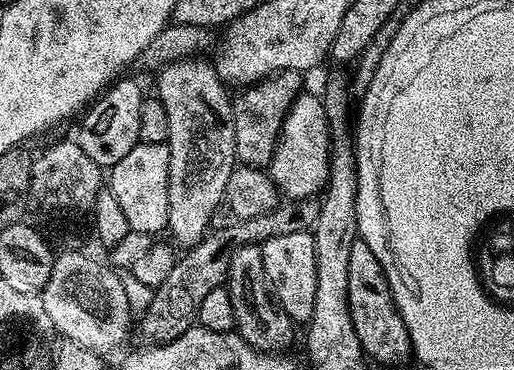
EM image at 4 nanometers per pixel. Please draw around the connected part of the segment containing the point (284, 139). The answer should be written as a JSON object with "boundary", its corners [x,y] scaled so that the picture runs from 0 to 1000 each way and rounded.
{"boundary":[[[588,249],[560,297],[518,468],[529,500],[554,538],[615,535],[638,497],[642,376],[628,273],[599,249]]]}

